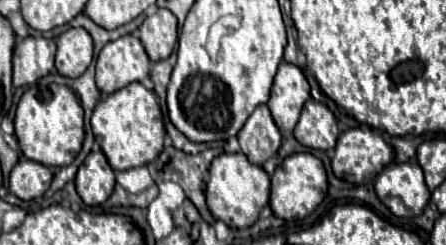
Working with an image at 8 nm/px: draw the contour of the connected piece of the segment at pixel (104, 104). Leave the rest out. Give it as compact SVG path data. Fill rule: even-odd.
M131 82L129 86L101 100L101 104L97 104L91 116L91 128L95 140L99 142L113 170L129 170L135 166L145 166L157 160L159 152L163 150L165 126L161 108L155 92L147 90L141 82Z

